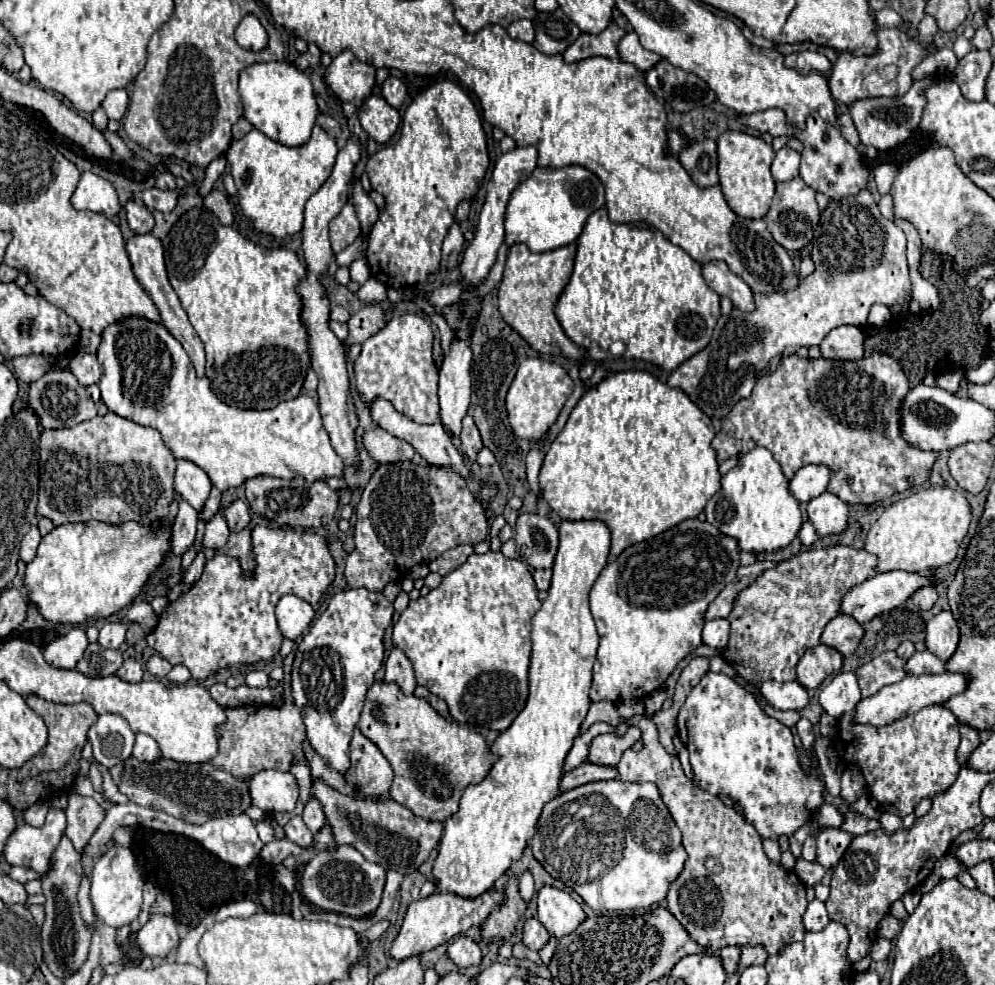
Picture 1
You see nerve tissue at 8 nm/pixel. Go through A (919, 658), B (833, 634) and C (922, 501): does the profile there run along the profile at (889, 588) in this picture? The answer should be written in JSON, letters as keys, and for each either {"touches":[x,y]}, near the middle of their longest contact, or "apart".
{"A":"apart","B":{"touches":[852,617]},"C":{"touches":[909,571]}}

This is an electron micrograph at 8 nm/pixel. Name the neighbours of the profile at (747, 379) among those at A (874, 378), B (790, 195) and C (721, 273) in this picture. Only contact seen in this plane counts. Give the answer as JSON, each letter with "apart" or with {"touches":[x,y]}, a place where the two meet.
{"A":{"touches":[756,384]},"B":{"touches":[816,228]},"C":{"touches":[747,311]}}

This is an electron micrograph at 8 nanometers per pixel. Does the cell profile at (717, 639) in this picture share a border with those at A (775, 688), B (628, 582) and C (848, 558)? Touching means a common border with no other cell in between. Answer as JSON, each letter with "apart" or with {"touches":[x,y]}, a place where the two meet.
{"A":"apart","B":{"touches":[701,632]},"C":{"touches":[728,634]}}

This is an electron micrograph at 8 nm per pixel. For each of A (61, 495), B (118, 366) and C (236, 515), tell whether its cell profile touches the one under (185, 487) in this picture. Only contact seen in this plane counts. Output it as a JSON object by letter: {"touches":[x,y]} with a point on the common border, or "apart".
{"A":{"touches":[174,476]},"B":{"touches":[198,467]},"C":"apart"}

